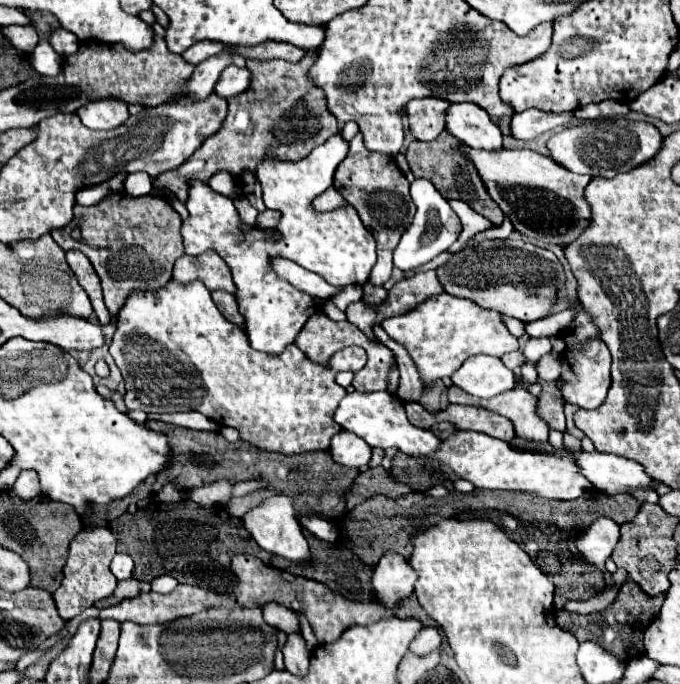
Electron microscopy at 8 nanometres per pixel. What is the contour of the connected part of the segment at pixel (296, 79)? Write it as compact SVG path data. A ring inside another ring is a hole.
M307 52L303 62L299 62L299 64L291 64L291 62L247 62L247 68L251 70L251 84L243 94L227 100L229 112L227 112L227 118L225 118L221 130L217 134L209 136L201 144L201 148L195 152L195 158L205 160L207 166L203 172L199 172L191 178L201 180L201 182L209 182L213 172L225 170L231 176L235 176L237 180L243 180L245 172L257 172L257 166L265 160L267 152L271 152L273 158L279 162L297 162L297 160L305 158L313 148L327 142L329 136L337 134L339 126L337 126L335 116L327 110L323 92L319 88L311 86L311 82L307 82L307 70L311 68L311 62L315 62L315 52Z

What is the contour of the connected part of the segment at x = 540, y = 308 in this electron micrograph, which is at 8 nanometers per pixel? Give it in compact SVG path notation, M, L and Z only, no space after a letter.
M485 240L477 246L467 246L453 258L437 268L439 280L447 294L467 298L481 308L489 308L523 322L533 322L545 318L555 302L559 292L555 286L565 286L565 270L559 258L535 244L523 240Z

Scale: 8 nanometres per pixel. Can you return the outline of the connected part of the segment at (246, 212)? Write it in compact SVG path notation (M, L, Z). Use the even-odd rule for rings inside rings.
M235 198L233 200L235 202L235 208L237 208L237 212L239 212L239 216L241 216L241 220L245 222L245 224L255 224L255 220L257 220L257 210L249 204L249 200L247 198Z

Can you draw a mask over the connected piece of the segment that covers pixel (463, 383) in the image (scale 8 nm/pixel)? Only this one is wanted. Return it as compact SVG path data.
M471 356L453 374L453 384L477 398L493 398L515 386L515 374L495 356Z

